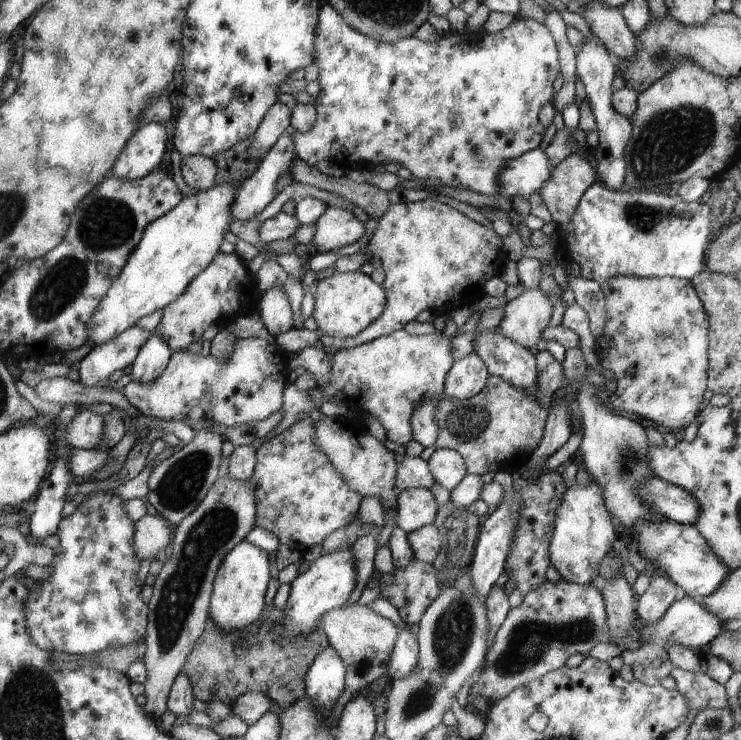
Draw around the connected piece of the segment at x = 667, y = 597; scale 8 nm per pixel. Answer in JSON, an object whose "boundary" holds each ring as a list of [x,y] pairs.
{"boundary":[[[656,575],[644,594],[637,597],[640,624],[657,621],[674,601],[684,596],[685,592],[668,577]]]}

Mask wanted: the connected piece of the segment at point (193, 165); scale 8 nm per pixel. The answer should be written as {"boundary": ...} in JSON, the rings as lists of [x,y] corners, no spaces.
{"boundary":[[[190,155],[182,158],[182,178],[190,188],[207,191],[218,181],[218,172],[216,161],[211,157]]]}

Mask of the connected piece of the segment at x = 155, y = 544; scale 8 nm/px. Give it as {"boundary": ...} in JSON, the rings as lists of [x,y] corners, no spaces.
{"boundary":[[[146,515],[136,521],[135,551],[140,560],[156,558],[162,549],[170,548],[170,524],[160,515]]]}

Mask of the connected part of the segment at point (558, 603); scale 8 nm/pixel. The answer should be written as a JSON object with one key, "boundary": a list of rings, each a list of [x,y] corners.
{"boundary":[[[561,581],[553,584],[546,582],[532,588],[525,594],[522,603],[511,608],[506,620],[496,631],[495,639],[487,652],[486,663],[481,675],[469,690],[470,696],[482,697],[489,701],[502,699],[510,695],[516,687],[532,683],[547,672],[563,667],[572,654],[588,656],[590,650],[600,642],[611,642],[610,625],[607,623],[607,608],[599,584],[581,585]]]}

